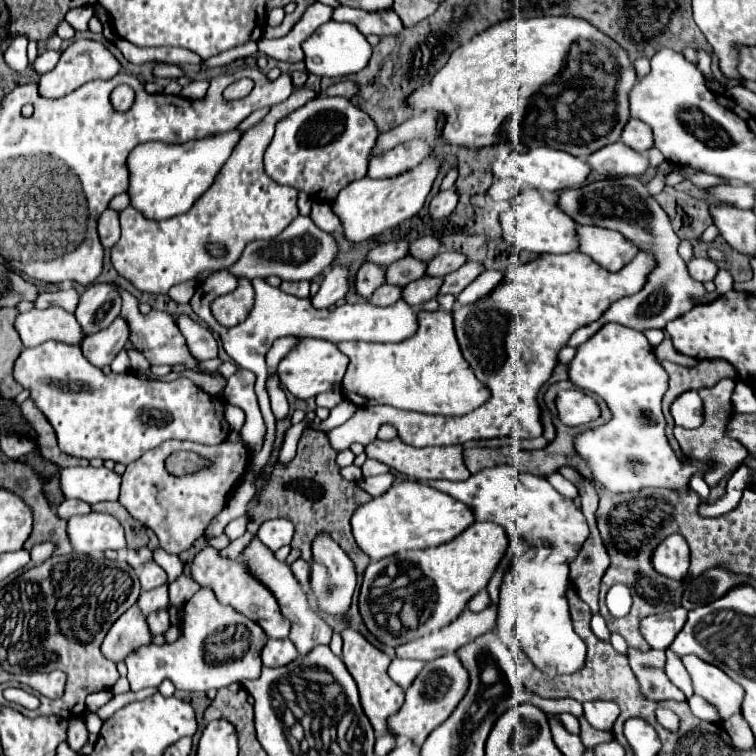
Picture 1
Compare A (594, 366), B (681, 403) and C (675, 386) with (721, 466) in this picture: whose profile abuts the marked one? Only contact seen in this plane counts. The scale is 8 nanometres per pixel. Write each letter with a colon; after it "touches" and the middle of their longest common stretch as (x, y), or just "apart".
A: touches (702, 459)
B: touches (703, 415)
C: touches (717, 382)

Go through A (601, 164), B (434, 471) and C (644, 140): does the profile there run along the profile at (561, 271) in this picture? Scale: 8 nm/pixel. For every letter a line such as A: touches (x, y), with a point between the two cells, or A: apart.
A: apart
B: touches (426, 446)
C: apart

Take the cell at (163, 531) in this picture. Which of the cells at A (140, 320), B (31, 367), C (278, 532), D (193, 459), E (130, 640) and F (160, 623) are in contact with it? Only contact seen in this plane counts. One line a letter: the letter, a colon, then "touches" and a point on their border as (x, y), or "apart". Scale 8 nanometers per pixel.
A: apart
B: touches (175, 439)
C: apart
D: touches (189, 473)
E: apart
F: apart

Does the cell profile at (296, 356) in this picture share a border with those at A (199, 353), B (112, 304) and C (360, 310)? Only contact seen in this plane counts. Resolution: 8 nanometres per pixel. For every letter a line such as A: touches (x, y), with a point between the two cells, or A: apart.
A: apart
B: apart
C: touches (320, 338)

